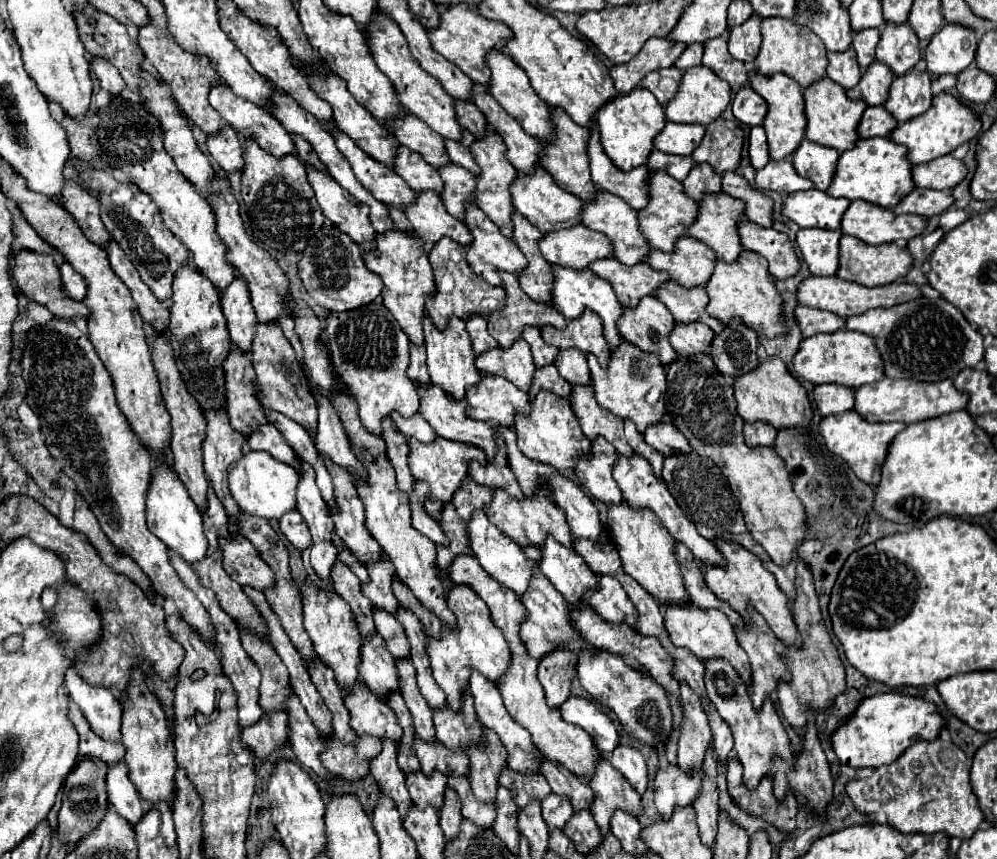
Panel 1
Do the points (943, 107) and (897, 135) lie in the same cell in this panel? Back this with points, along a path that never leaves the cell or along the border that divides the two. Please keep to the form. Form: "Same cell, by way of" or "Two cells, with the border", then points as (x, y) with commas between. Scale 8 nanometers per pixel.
Same cell, by way of (936, 120), (901, 133)

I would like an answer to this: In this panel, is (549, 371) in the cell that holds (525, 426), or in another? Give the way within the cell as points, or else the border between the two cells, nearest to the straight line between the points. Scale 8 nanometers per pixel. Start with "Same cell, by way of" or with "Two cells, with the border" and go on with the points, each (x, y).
Two cells, with the border (531, 399), (534, 398), (536, 394), (539, 394), (541, 391), (548, 391), (549, 393), (556, 395), (557, 397), (570, 400)

